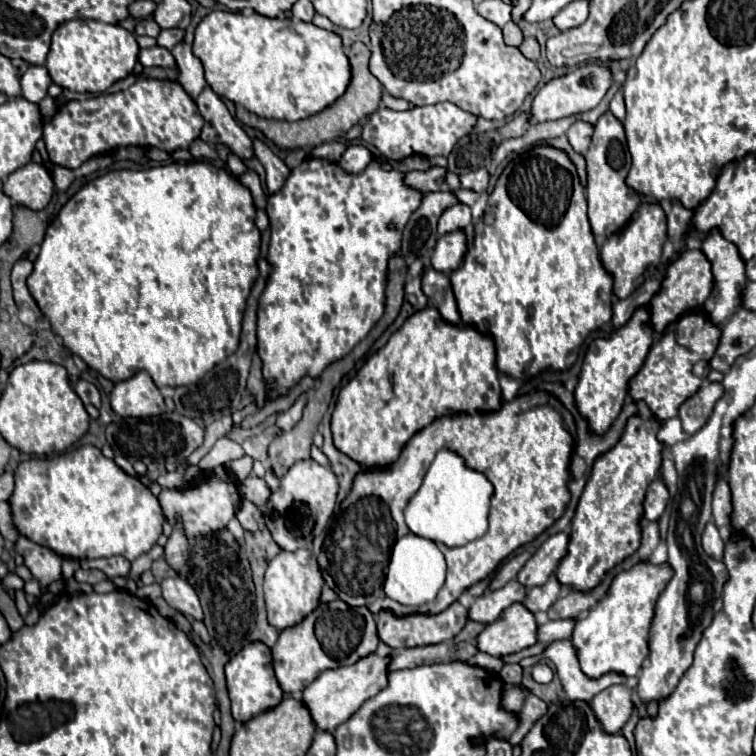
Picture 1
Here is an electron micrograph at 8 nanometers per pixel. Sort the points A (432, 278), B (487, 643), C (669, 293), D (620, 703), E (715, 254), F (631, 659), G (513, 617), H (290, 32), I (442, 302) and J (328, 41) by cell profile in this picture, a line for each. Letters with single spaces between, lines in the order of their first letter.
A I
B G
C
D
E
F
H J

